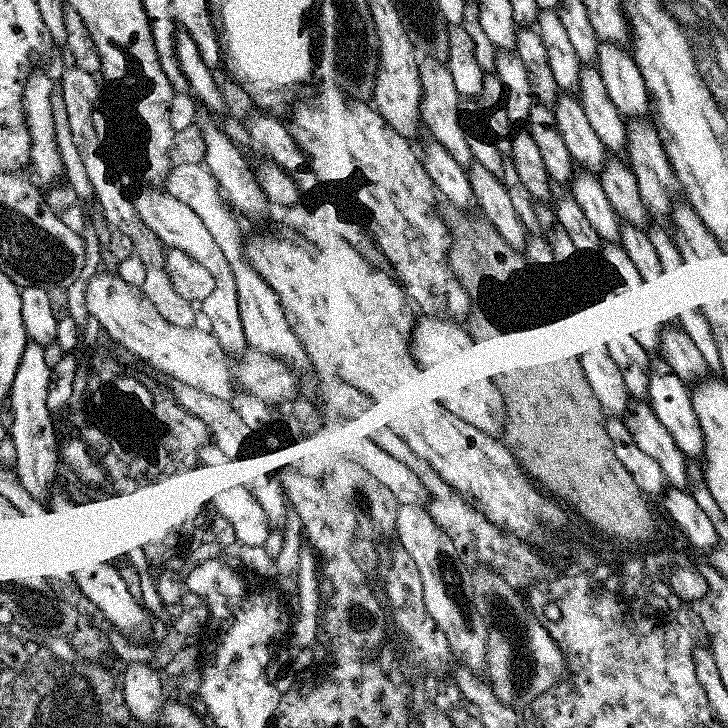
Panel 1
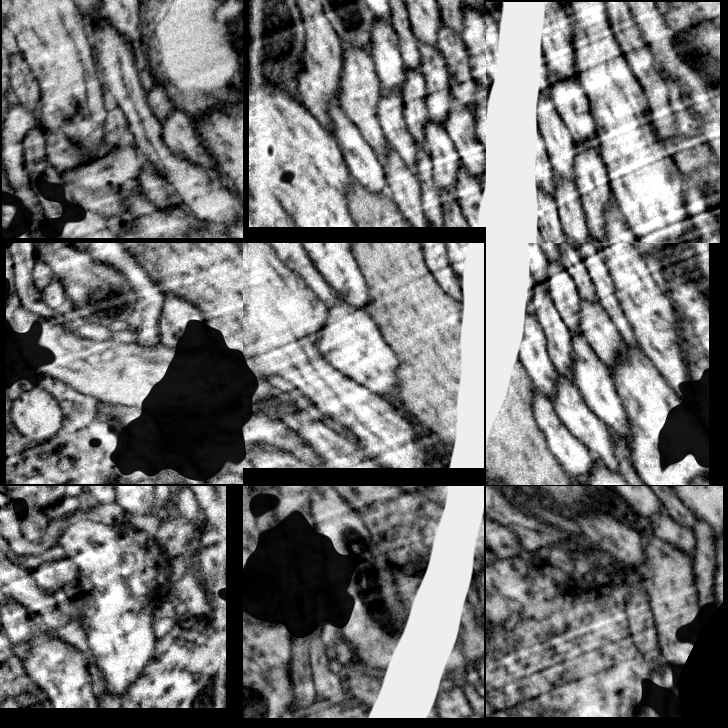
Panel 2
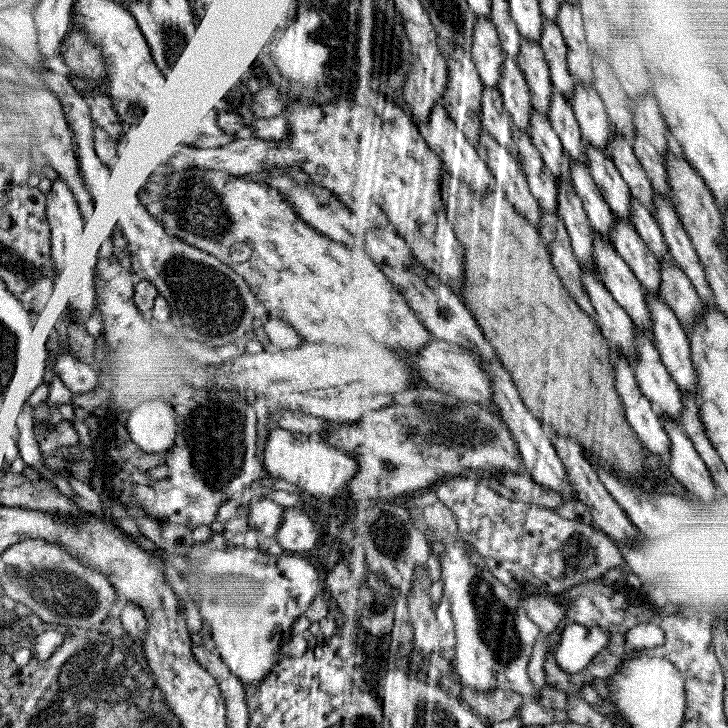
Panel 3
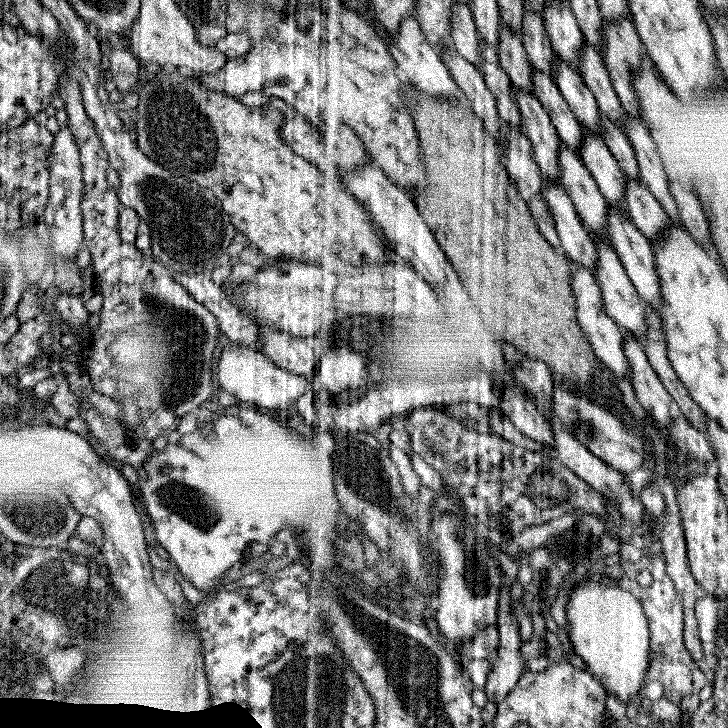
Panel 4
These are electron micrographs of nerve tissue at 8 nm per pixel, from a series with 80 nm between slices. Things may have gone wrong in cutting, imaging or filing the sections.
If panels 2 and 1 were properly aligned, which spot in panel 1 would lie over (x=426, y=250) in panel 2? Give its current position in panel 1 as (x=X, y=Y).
(x=530, y=249)

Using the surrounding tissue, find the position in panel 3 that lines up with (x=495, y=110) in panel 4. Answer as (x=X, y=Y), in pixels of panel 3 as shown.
(x=524, y=181)

